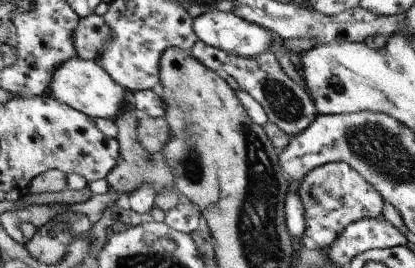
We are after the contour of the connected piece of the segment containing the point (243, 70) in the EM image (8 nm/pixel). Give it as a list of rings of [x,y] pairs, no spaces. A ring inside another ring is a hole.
[[[197,39],[188,52],[210,71],[221,74],[221,76],[231,76],[240,89],[243,89],[261,105],[268,121],[276,124],[278,129],[290,137],[305,130],[317,116],[313,101],[308,93],[283,73],[280,62],[270,48],[252,57],[242,57],[206,45]]]

